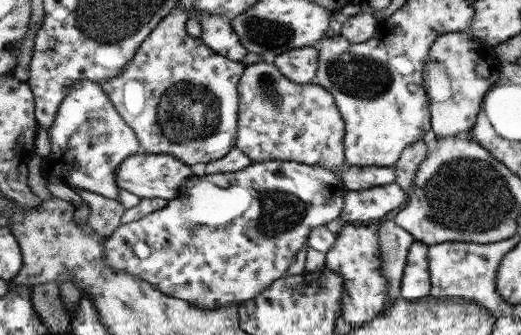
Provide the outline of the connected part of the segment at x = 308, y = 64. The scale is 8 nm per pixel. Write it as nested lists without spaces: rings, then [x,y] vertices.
[[[316,46],[295,48],[273,58],[274,65],[288,80],[298,84],[313,82],[319,68],[319,52]]]

